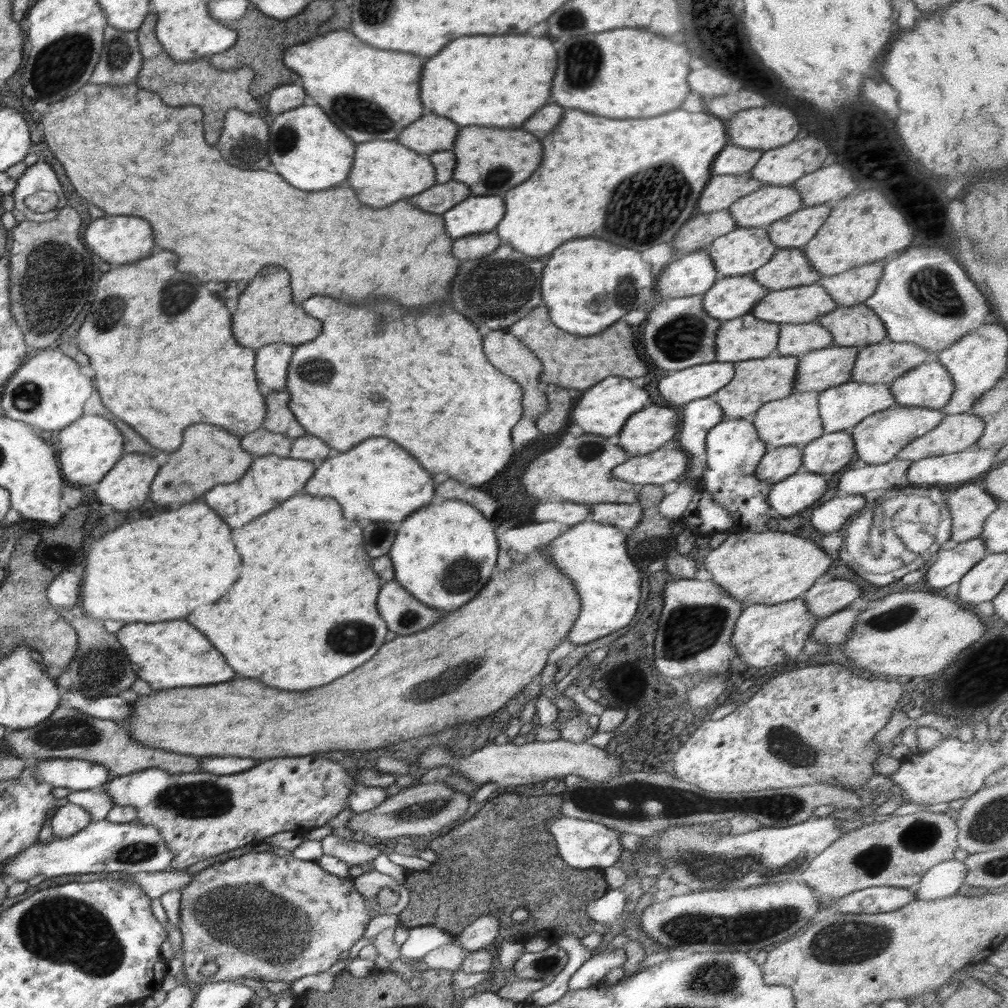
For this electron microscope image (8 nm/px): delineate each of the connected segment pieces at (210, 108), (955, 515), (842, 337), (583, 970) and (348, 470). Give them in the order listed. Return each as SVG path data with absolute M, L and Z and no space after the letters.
M151 12L144 25L137 31L141 45L141 55L146 56L146 68L142 68L142 76L137 76L135 82L144 89L158 94L164 104L168 106L186 106L196 104L204 110L204 134L206 142L214 146L218 136L222 134L226 113L232 109L243 110L256 114L260 105L250 93L248 86L255 73L250 67L243 67L234 71L223 71L209 64L207 57L192 58L186 62L174 60L165 50L156 37L156 24L159 15Z
M974 482L974 484L966 484L966 486L958 486L948 490L946 496L946 509L953 519L951 537L946 541L946 548L942 550L950 550L958 543L966 542L967 540L979 537L983 532L985 521L992 512L996 511L999 506L999 500L989 494L985 488L984 482Z
M864 303L837 307L816 322L832 333L832 344L843 347L856 347L876 344L887 339L886 327L880 317Z
M611 947L590 957L584 962L574 975L570 978L570 990L581 990L590 988L605 981L612 969L623 967L626 963L626 951L624 949L615 949Z
M370 438L348 452L326 458L304 490L312 496L330 496L338 500L338 504L344 506L346 518L396 522L430 504L434 496L434 482L432 474L426 472L418 460L408 456L404 448L386 438Z

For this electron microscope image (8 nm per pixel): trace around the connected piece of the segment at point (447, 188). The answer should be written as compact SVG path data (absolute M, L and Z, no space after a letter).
M453 178L446 184L436 184L430 190L412 196L410 202L418 204L422 210L434 212L434 214L444 214L446 210L450 210L454 204L466 200L470 196L470 190L466 188L466 184L460 184Z

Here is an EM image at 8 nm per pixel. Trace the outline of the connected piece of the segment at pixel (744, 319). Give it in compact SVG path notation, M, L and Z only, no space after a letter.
M750 312L723 321L717 330L715 360L736 363L775 354L780 326L757 319Z

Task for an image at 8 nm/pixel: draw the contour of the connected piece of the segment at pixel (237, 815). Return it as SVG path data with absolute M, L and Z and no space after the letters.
M312 754L264 759L252 769L230 775L206 771L178 774L150 768L136 771L133 775L114 777L103 788L110 793L114 804L134 807L136 821L158 827L166 847L174 853L170 868L180 870L210 856L264 843L266 838L280 832L303 833L328 824L336 814L348 808L348 796L354 788L354 780L336 760Z

